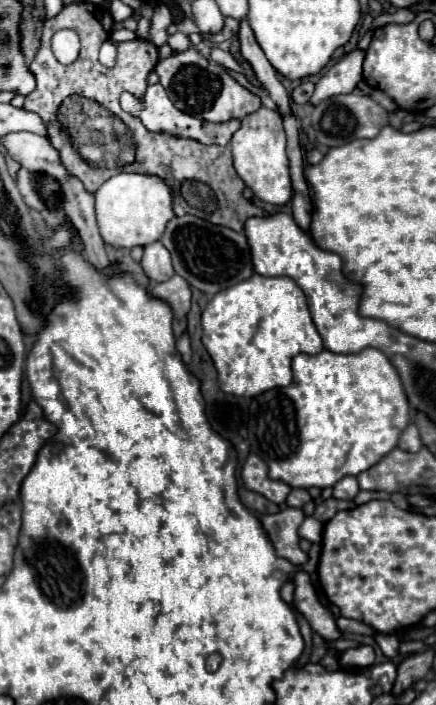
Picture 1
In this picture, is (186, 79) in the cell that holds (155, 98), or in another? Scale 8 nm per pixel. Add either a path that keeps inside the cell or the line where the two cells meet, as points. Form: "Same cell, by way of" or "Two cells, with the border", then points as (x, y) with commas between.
Two cells, with the border (159, 83), (163, 86), (164, 91), (167, 92), (167, 96), (175, 105), (175, 108), (189, 116), (212, 123), (227, 123), (232, 119), (241, 120)

